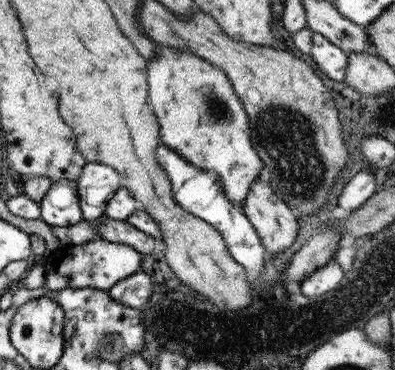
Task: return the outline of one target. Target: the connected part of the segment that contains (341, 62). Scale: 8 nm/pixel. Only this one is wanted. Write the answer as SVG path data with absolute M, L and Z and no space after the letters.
M314 33L313 49L310 53L319 68L333 80L346 80L349 67L348 54L331 43L325 36Z

